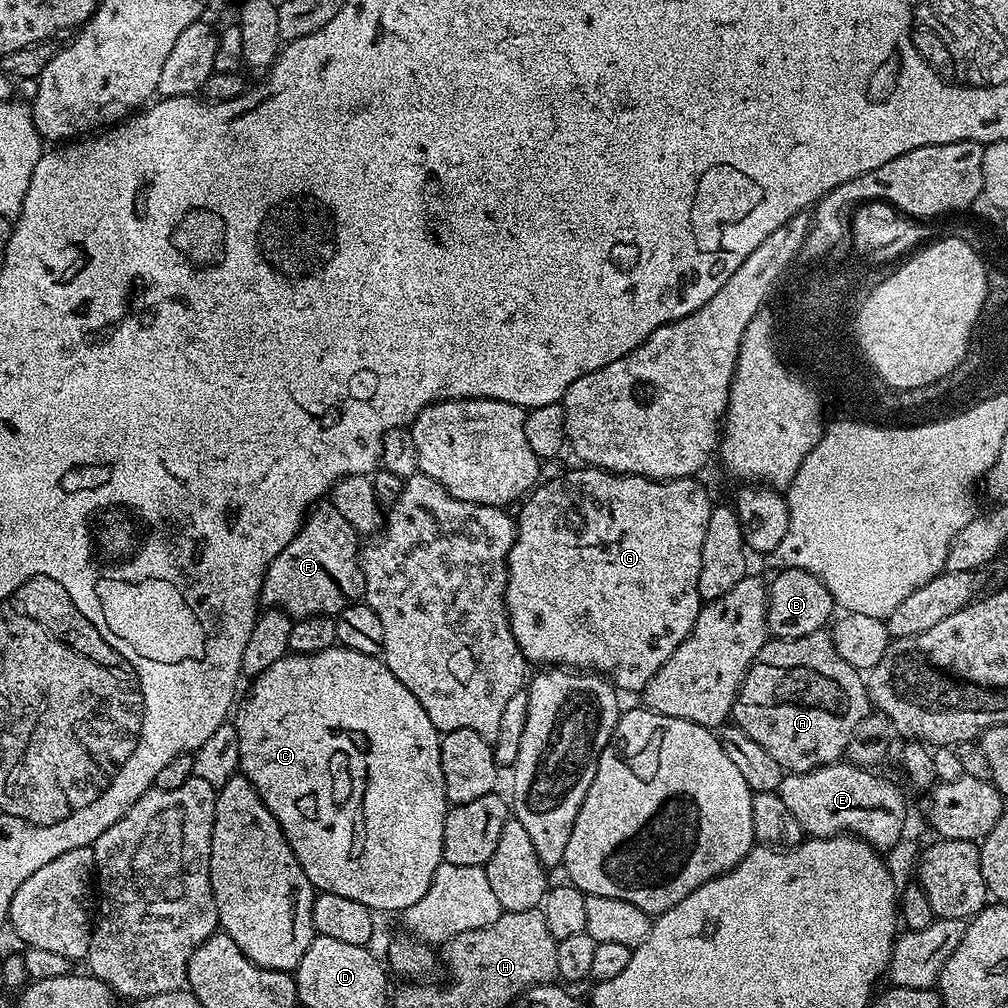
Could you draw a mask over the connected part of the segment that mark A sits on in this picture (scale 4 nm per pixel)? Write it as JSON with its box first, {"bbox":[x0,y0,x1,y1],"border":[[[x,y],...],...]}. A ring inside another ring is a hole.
{"bbox":[731,630,870,774],"border":[[[821,630],[793,640],[775,638],[765,640],[764,645],[758,650],[755,663],[748,669],[744,675],[744,680],[740,683],[740,694],[732,707],[731,719],[734,721],[735,727],[741,728],[746,734],[750,734],[750,738],[754,738],[754,742],[758,742],[758,746],[762,746],[762,750],[766,750],[766,754],[770,754],[770,758],[774,758],[774,762],[778,762],[778,766],[783,768],[785,773],[791,774],[793,772],[809,772],[827,764],[837,763],[843,757],[840,755],[844,751],[849,751],[849,744],[856,732],[856,727],[863,719],[867,718],[869,713],[870,701],[865,677],[854,666],[850,666],[850,662],[846,662],[846,658],[842,658],[842,654],[838,654],[831,635],[827,631]]]}

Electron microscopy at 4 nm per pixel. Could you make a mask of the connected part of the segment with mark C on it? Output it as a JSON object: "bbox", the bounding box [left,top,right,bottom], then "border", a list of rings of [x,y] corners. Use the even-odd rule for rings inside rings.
{"bbox":[234,646,450,914],"border":[[[343,646],[305,656],[286,655],[249,684],[252,685],[249,686],[244,701],[242,696],[234,712],[240,751],[239,771],[256,787],[262,802],[270,810],[270,814],[274,814],[278,826],[282,826],[282,834],[286,834],[286,842],[290,842],[290,850],[294,850],[294,858],[298,858],[313,889],[317,893],[329,892],[339,894],[341,898],[350,898],[353,902],[362,902],[362,906],[372,909],[376,914],[402,914],[407,908],[414,906],[414,902],[418,902],[418,898],[422,898],[422,894],[430,890],[430,882],[444,859],[442,830],[446,826],[446,814],[450,807],[442,778],[441,733],[436,731],[434,722],[426,718],[422,702],[418,702],[418,698],[414,698],[414,694],[410,694],[410,690],[406,690],[406,686],[402,686],[398,678],[394,678],[380,656],[358,654],[358,650]]]}

